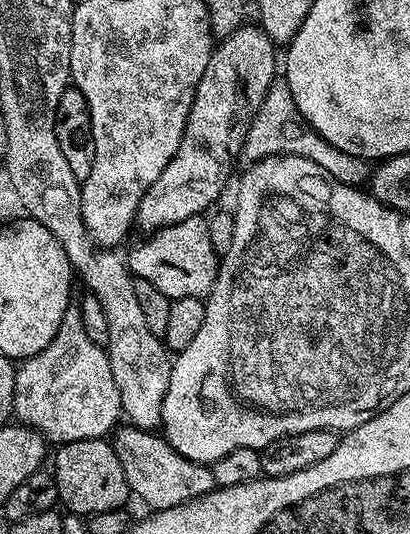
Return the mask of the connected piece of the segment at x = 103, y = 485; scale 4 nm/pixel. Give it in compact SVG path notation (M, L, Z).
M106 438L65 443L56 451L59 452L55 455L53 474L62 506L67 506L75 515L90 517L126 504L129 488L125 473L121 469L121 461L117 461L114 446Z

